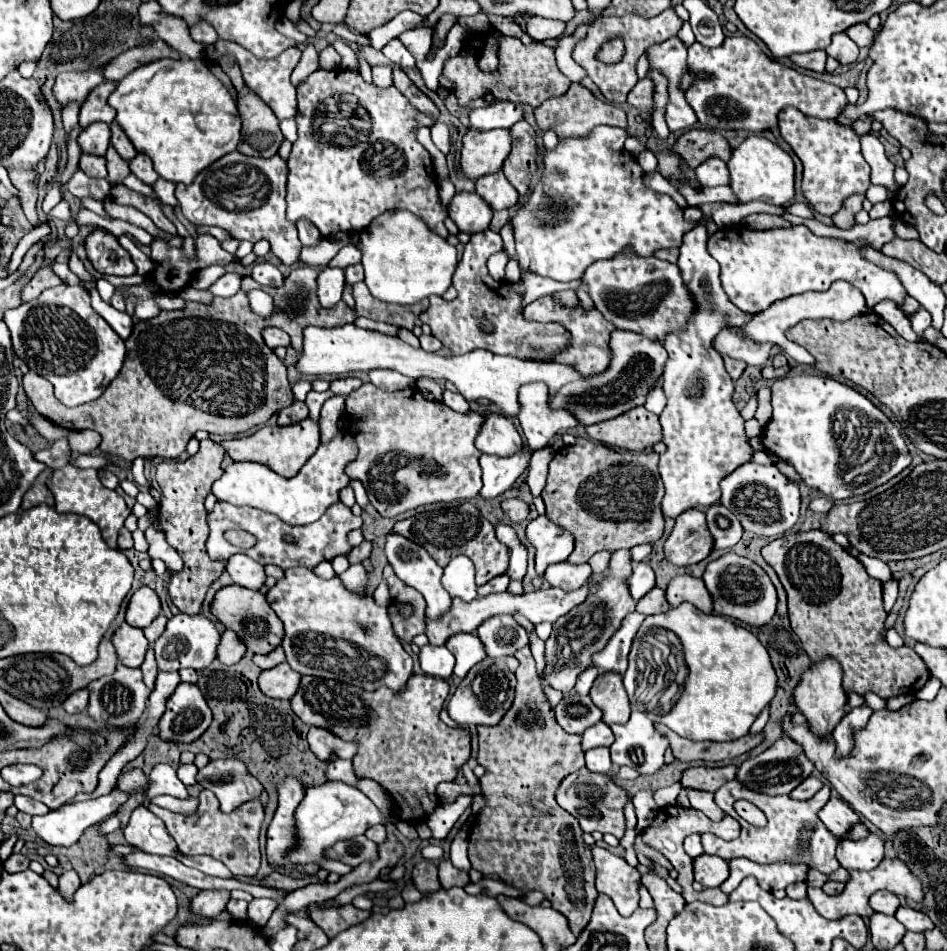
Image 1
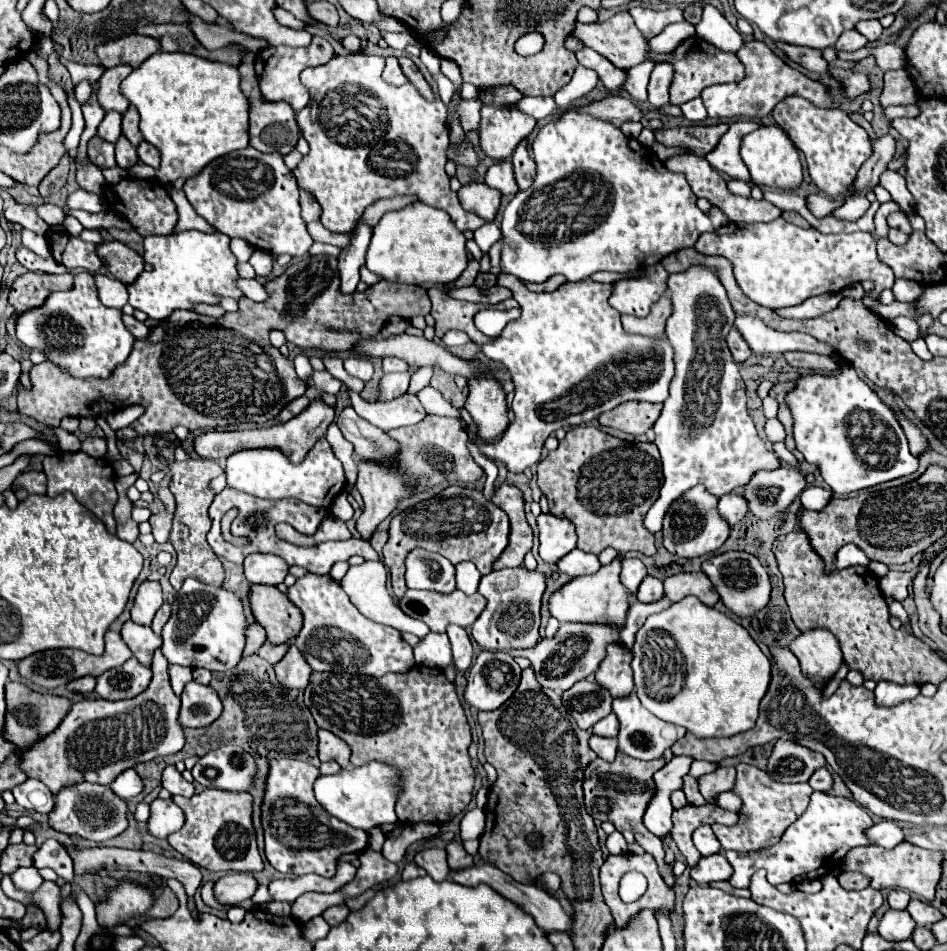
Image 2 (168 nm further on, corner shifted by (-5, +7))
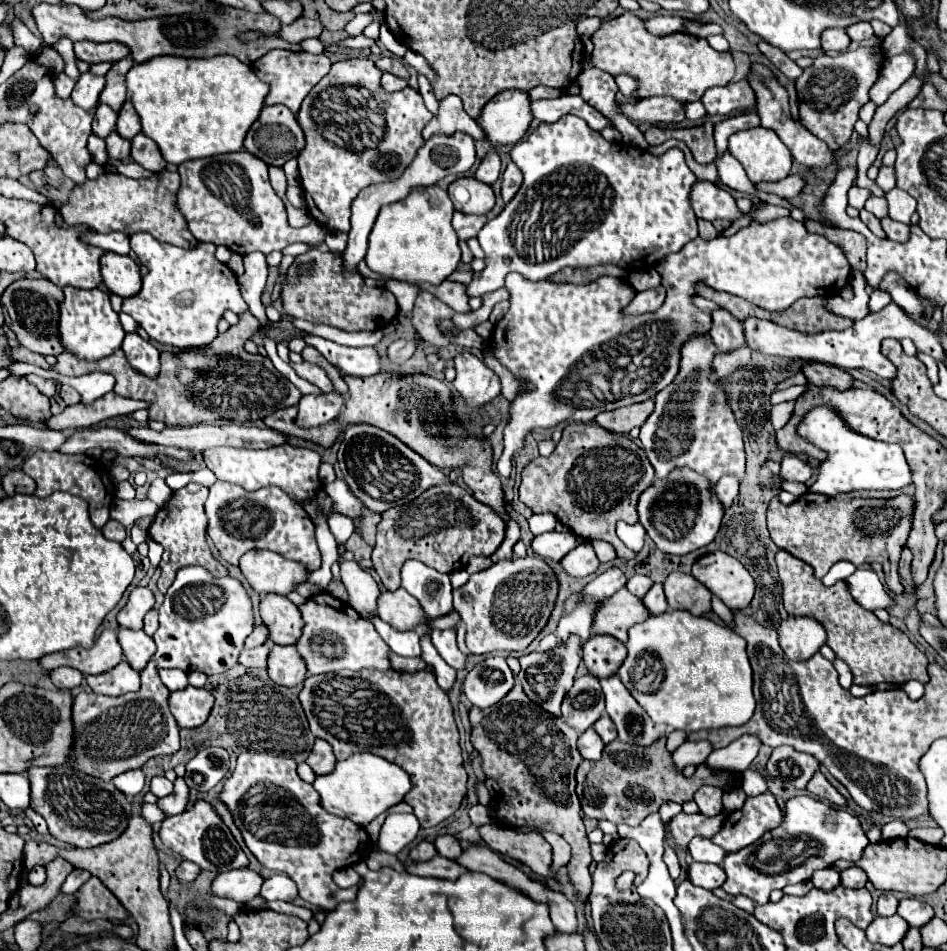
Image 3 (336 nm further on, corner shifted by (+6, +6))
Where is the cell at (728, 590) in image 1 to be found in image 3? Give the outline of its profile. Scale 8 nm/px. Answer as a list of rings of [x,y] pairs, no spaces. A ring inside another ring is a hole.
[[[724,551],[700,557],[692,565],[692,575],[718,595],[730,609],[746,609],[754,597],[756,583],[748,569]]]

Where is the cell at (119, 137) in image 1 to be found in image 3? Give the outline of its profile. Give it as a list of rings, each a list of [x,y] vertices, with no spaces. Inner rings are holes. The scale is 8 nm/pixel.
[[[126,101],[120,109],[116,131],[120,137],[126,137],[126,139],[132,139],[136,133],[140,133],[140,117],[130,101]]]

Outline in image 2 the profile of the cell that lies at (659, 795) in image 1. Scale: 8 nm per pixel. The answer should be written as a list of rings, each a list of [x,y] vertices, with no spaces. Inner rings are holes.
[[[693,760],[689,776],[693,776],[693,778],[699,778],[699,776],[703,776],[703,774],[707,774],[707,772],[715,770],[715,768],[717,768],[717,764],[711,764],[711,762],[699,762],[699,760]]]

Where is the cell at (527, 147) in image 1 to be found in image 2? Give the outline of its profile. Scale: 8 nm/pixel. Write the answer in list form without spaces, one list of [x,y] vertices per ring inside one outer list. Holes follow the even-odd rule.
[[[523,140],[523,142],[515,148],[515,152],[513,152],[511,158],[513,158],[511,162],[513,162],[513,170],[515,170],[517,184],[519,184],[521,190],[525,190],[527,186],[533,184],[533,178],[535,178],[535,162],[533,162],[531,156],[529,156],[527,140]]]

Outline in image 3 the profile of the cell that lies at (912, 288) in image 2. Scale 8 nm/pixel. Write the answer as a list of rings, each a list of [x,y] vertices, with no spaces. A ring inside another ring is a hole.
[[[874,291],[872,295],[870,295],[870,301],[868,301],[868,311],[870,313],[876,313],[876,311],[880,311],[882,307],[886,307],[890,303],[890,295],[888,293],[884,293],[884,291]]]

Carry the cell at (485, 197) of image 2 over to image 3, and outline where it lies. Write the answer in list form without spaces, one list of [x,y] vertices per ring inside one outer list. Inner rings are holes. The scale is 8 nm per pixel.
[[[460,177],[448,187],[448,195],[454,203],[454,209],[460,213],[486,215],[494,207],[494,191],[488,183],[478,181],[476,177]]]

